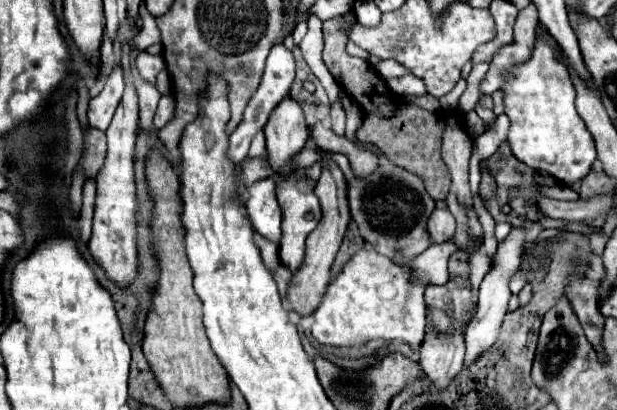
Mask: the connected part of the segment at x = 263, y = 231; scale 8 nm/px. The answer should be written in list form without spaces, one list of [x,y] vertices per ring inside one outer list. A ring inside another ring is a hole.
[[[267,177],[249,187],[249,199],[245,203],[249,219],[259,235],[279,243],[281,239],[281,209],[277,203],[277,181]]]

